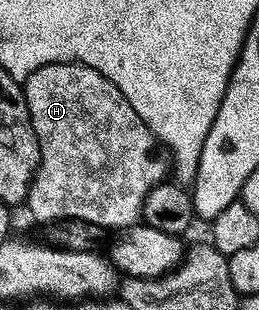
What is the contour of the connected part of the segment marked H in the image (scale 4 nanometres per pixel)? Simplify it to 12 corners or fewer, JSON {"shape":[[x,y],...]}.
{"shape":[[103,73],[23,80],[41,225],[138,222],[157,136]]}

